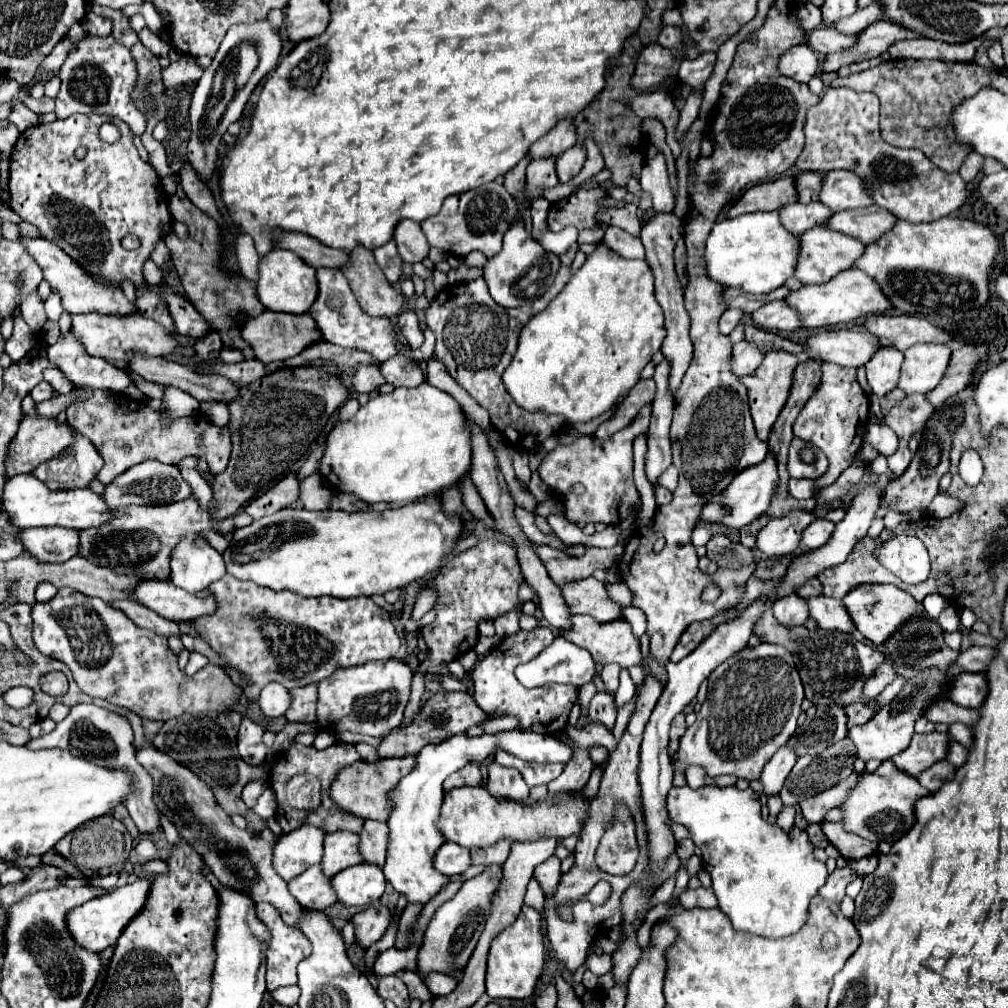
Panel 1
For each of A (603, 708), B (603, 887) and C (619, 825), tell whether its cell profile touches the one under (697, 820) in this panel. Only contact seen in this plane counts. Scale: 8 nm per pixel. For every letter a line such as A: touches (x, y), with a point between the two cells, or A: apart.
A: apart
B: apart
C: apart

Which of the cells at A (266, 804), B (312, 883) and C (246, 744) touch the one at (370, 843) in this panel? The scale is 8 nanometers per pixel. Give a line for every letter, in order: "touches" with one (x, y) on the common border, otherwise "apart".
A: apart
B: apart
C: apart

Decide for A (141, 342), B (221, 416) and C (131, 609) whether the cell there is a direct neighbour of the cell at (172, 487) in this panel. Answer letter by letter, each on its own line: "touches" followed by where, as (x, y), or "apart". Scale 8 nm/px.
A: apart
B: apart
C: apart

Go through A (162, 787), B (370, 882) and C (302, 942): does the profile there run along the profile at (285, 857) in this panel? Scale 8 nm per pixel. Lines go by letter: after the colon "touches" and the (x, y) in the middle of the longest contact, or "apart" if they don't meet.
A: touches (272, 865)
B: apart
C: apart

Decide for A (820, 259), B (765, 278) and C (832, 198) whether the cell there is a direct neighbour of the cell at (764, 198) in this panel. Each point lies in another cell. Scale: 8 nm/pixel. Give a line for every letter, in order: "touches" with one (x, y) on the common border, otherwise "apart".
A: apart
B: touches (752, 212)
C: apart

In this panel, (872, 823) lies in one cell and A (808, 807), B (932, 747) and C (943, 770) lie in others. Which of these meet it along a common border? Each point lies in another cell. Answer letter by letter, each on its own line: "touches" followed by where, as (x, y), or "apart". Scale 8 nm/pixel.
A: touches (849, 790)
B: touches (900, 769)
C: touches (921, 784)

